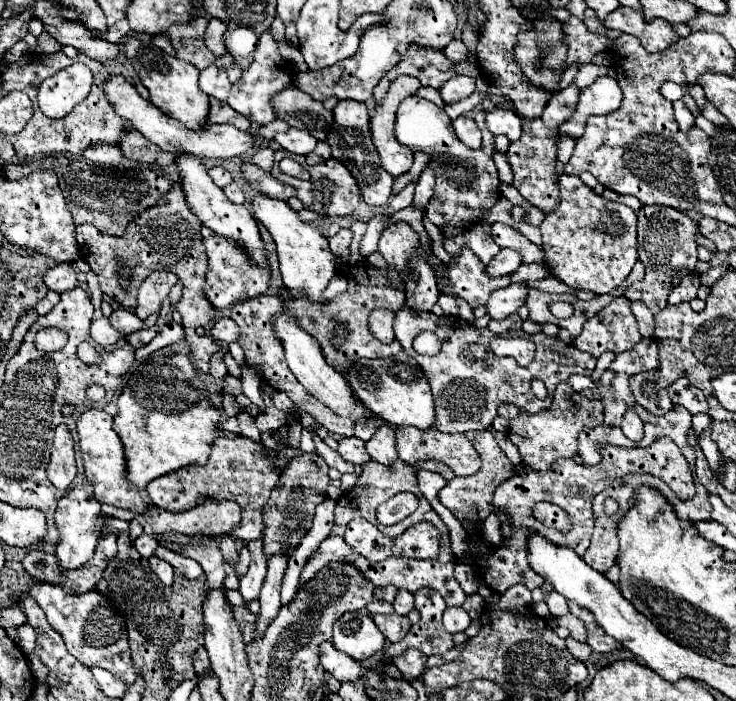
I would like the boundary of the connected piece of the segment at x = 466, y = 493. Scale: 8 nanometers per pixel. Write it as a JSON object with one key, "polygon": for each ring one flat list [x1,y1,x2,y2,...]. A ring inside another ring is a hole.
{"polygon":[[480,430,476,432,474,436,474,448,476,452,480,454,480,460,482,460,482,468,474,474,474,476,456,476,454,480,450,480,440,492,438,492,438,498,440,502,462,522,462,526,470,532,482,532,482,524,484,520,488,518,488,514,496,514,500,518,500,534,504,540,508,540,512,536,512,526,508,522,508,516,504,510,496,508,494,502,492,502,492,496,494,496,494,490,504,482,508,480,512,474,514,474,514,464,506,458,506,454,500,450,500,446,496,444,494,440,494,434,490,430]]}

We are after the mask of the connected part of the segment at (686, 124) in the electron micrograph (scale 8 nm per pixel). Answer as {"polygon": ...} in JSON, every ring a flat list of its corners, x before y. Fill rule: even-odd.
{"polygon":[[682,100,674,102,674,114,676,114,676,122,682,130,688,130,690,126,694,126,694,116,692,112,686,108,686,104]]}

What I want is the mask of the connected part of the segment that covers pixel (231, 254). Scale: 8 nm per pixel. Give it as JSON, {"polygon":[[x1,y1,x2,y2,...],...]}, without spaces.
{"polygon":[[212,234,212,236,204,238,202,242,204,242,206,254,208,254,208,272,206,272,206,282,204,282,204,296,210,300,210,304,216,310,226,310,226,308,234,306,236,302,256,298,268,290,270,268,262,268,262,266,254,264,238,244,226,240,218,234]]}

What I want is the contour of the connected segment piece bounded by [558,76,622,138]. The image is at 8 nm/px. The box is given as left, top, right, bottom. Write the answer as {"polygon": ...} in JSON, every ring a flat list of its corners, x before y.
{"polygon":[[610,76,598,78,592,86,586,88,586,92,580,94,574,116,570,116,570,120,566,120,566,124,562,124,562,128,558,128,560,136,580,138,588,116,610,114,620,108,620,102,622,102,622,90,620,90,618,82]]}

